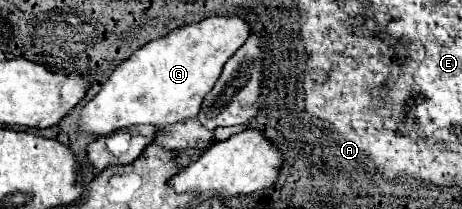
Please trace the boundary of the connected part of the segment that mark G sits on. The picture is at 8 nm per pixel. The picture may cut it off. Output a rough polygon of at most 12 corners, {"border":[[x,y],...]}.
{"border":[[212,16],[148,42],[82,108],[94,136],[194,118],[250,36]]}

